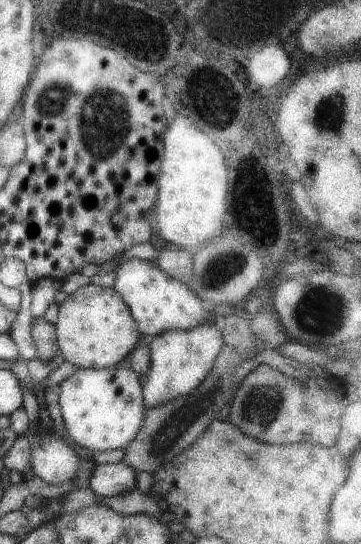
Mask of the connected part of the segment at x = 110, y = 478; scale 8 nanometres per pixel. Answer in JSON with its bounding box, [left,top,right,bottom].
[90,461,135,500]

